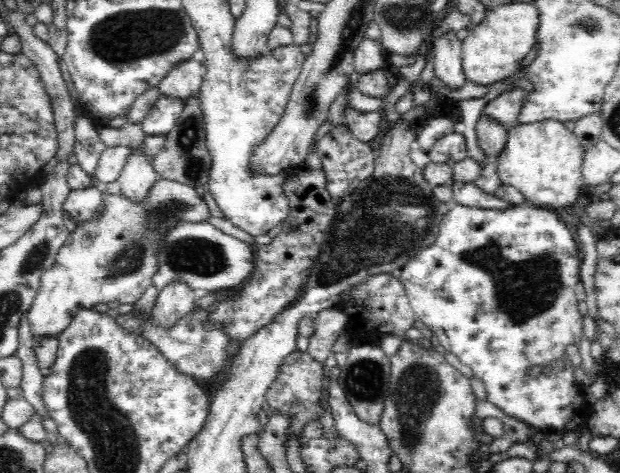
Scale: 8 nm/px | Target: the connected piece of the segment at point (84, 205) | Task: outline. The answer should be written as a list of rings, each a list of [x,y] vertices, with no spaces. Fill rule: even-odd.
[[[93,184],[90,188],[72,190],[64,201],[63,210],[75,224],[95,219],[103,209],[103,193]]]

